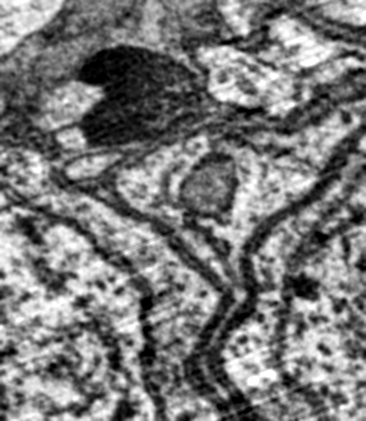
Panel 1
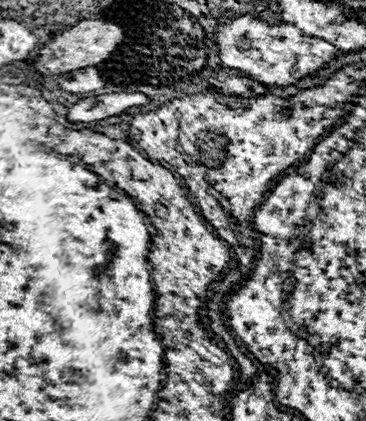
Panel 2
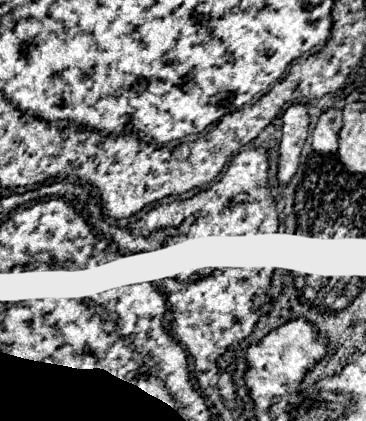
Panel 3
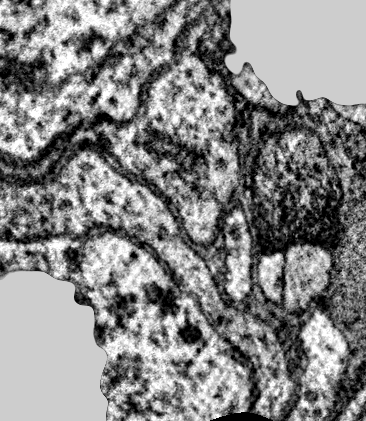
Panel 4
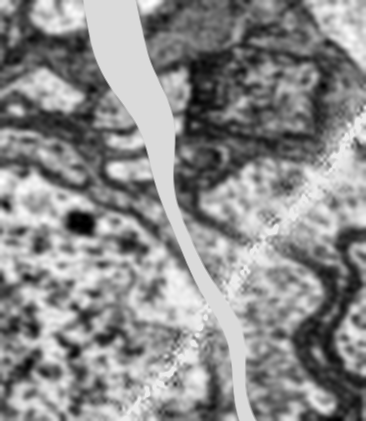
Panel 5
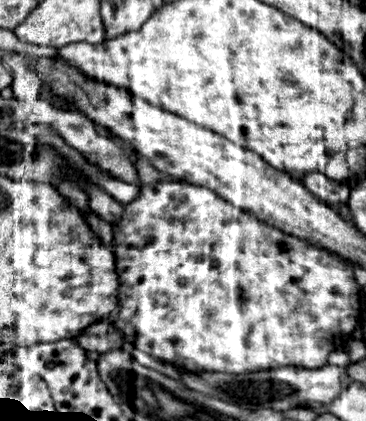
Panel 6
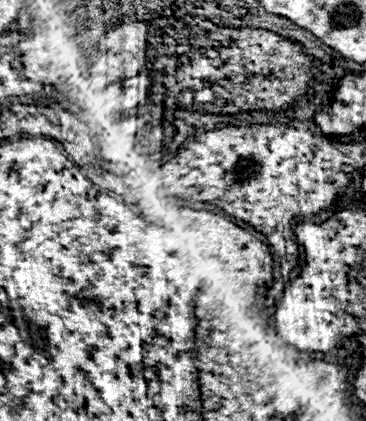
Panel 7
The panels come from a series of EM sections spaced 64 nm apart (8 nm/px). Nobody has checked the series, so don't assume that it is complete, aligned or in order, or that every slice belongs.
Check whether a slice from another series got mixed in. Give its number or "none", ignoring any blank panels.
6

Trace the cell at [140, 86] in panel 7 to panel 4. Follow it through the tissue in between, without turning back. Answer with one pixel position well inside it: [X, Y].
[270, 264]

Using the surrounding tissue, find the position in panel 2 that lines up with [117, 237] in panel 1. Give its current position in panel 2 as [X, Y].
[124, 175]

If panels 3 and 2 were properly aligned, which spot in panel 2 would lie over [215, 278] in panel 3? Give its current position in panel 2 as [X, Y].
[233, 157]

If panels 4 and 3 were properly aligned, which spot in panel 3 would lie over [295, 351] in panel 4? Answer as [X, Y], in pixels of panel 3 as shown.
[365, 74]

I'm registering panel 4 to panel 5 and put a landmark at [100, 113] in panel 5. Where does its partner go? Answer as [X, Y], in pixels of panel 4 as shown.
[300, 291]

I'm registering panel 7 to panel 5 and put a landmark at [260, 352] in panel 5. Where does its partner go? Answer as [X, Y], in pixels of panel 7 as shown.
[226, 350]

